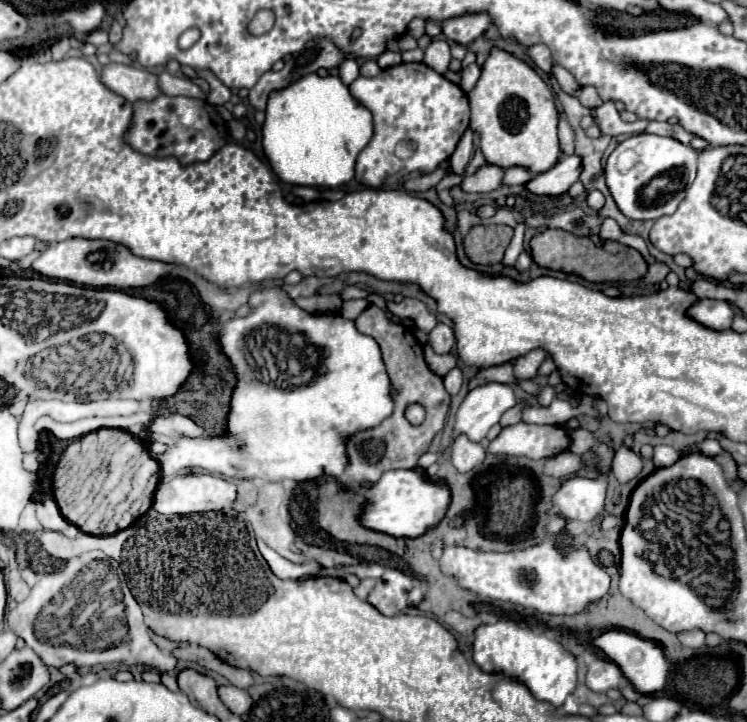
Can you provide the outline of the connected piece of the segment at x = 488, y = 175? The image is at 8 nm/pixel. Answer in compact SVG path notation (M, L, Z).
M483 165L475 175L465 177L463 181L463 189L465 191L473 191L473 193L485 193L485 191L493 191L503 187L501 185L501 177L503 177L503 169L497 165Z

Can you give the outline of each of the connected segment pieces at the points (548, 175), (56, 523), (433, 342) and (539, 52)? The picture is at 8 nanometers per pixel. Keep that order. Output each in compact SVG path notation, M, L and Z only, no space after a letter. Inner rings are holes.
M563 155L553 169L529 181L529 191L535 195L561 195L579 179L581 169L579 155Z
M53 497L37 503L37 509L35 509L35 517L41 525L41 529L53 529L57 531L59 527L73 527L63 515L61 515L61 509L59 505L55 503Z
M437 323L435 329L429 333L429 345L433 347L435 353L449 353L455 345L453 329L445 323Z
M531 45L529 47L529 57L543 73L549 73L549 63L551 63L549 57L551 57L551 53L549 53L547 45Z

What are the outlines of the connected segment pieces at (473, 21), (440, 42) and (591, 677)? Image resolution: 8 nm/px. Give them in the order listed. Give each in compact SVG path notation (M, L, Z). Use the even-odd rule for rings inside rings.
M465 15L453 17L441 23L445 37L451 41L475 41L489 29L489 15Z
M433 39L433 43L425 49L423 63L443 75L449 71L449 61L451 61L449 43L445 39Z
M595 659L587 665L585 683L593 691L607 691L607 689L617 689L621 683L625 683L625 677L621 675L615 663L605 659Z

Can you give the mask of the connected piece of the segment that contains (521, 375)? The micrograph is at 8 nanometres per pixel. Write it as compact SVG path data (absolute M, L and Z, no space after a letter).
M533 349L529 351L527 355L521 355L515 359L513 363L513 373L517 379L533 379L537 375L537 369L539 365L543 363L545 359L545 351L543 349Z

